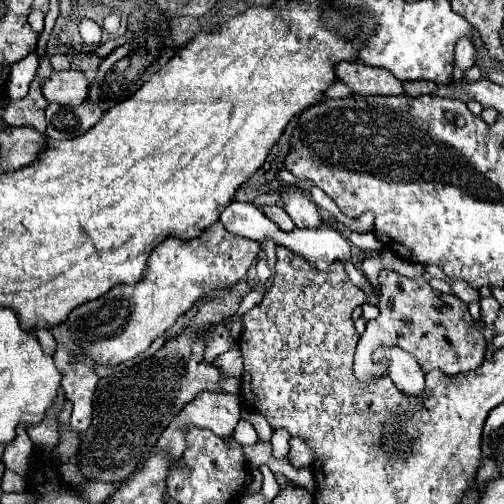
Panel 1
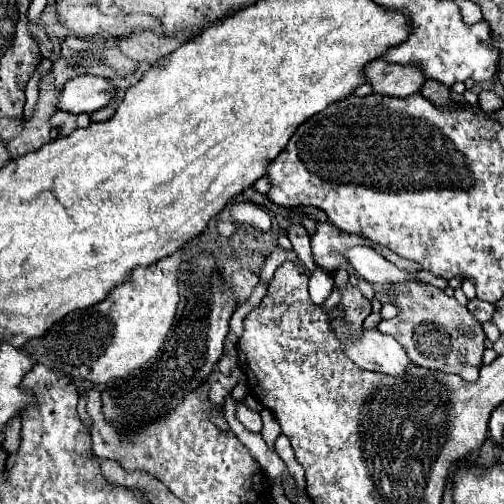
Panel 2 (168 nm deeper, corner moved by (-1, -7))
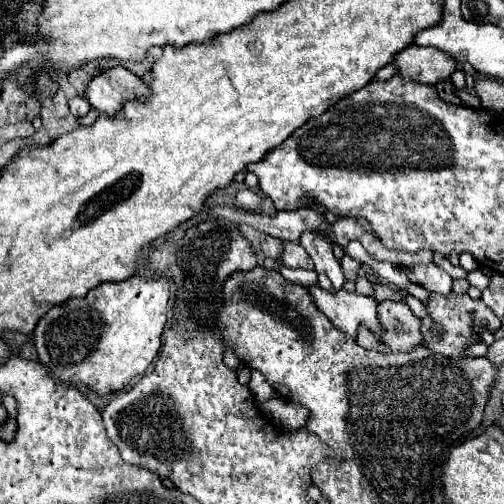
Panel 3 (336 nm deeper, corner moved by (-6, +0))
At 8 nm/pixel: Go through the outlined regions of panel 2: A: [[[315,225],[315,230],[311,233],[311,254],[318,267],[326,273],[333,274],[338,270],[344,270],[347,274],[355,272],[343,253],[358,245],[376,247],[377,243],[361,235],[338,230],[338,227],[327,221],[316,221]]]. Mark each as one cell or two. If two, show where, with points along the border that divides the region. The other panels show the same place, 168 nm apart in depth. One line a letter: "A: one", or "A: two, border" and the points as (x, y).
A: one

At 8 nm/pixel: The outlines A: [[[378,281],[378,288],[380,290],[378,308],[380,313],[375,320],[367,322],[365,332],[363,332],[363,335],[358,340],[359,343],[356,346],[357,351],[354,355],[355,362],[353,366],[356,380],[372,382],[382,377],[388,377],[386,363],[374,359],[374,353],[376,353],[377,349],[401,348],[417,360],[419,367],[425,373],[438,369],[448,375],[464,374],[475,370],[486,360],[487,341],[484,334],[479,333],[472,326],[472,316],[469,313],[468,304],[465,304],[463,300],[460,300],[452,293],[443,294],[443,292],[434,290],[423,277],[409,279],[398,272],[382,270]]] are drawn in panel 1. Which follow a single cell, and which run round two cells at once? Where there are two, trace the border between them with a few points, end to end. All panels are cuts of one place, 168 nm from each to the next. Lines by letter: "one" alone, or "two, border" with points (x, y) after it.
A: one

